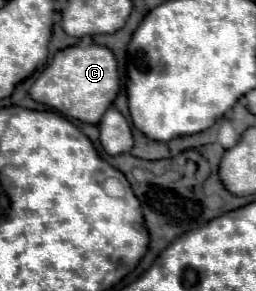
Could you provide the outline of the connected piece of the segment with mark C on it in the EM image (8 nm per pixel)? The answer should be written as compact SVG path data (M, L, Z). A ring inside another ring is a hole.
M83 37L73 46L58 51L52 63L40 73L30 87L30 97L38 103L54 107L64 117L78 119L82 123L98 123L102 113L112 105L118 93L116 59L110 49L94 43L91 37Z

